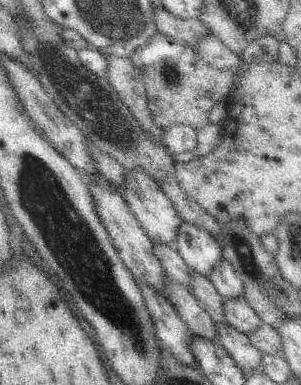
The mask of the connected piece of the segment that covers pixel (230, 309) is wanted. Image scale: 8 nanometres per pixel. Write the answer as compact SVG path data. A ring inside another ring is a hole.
M246 295L237 299L226 299L226 314L231 325L249 336L257 333L257 329L261 329L264 324L263 317L257 313Z

